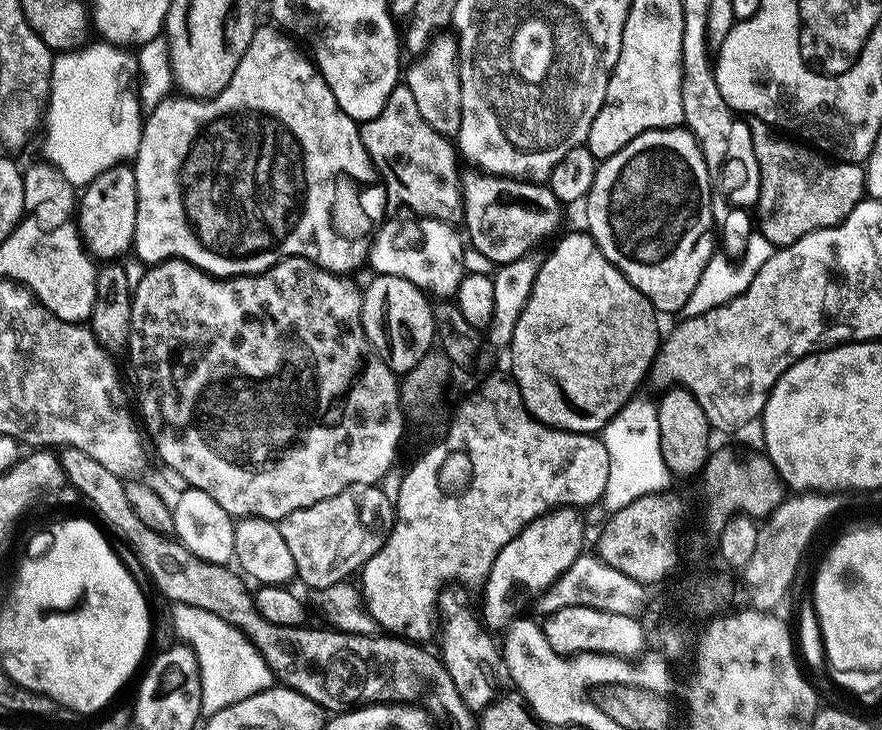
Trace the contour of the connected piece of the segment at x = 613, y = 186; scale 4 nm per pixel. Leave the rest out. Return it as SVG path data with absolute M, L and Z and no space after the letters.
M683 127L669 129L654 128L651 132L638 134L638 138L634 138L634 142L622 146L622 150L618 150L618 154L614 154L597 167L596 177L590 186L582 207L584 207L584 216L588 219L586 231L589 236L594 238L594 242L600 247L602 254L606 254L606 258L610 258L612 265L652 303L652 307L656 309L657 313L673 312L673 314L679 314L682 306L686 306L686 298L690 298L694 286L698 286L698 278L702 278L702 270L706 270L710 258L714 255L712 200L714 201L712 175L708 173L708 167L704 161L700 143L693 138L692 133Z

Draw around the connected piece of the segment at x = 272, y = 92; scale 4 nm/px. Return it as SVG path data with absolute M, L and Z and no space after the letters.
M271 26L272 28L257 27L252 34L252 40L248 43L248 49L242 54L242 58L238 62L238 66L234 70L234 78L230 78L230 82L216 96L208 99L204 98L169 98L163 100L157 108L151 109L147 113L146 119L143 121L140 130L140 145L134 157L134 167L136 169L136 189L138 190L138 210L136 211L136 221L134 222L134 238L132 239L132 248L136 256L140 260L145 260L145 265L161 264L164 260L177 259L190 262L196 268L200 268L203 272L208 272L211 276L227 278L230 276L252 276L255 272L265 272L268 268L273 268L279 260L286 256L301 256L307 260L313 260L314 263L325 273L329 274L351 274L355 268L365 266L369 259L369 249L373 243L374 233L379 225L383 224L386 219L384 211L390 208L388 195L384 189L383 183L377 182L378 173L375 166L372 164L368 152L364 148L364 143L360 137L360 124L357 121L350 119L349 116L342 110L342 106L338 106L338 102L334 98L334 94L330 94L330 86L326 86L326 82L322 78L320 69L307 55L300 53L301 45L293 42L291 39L284 40L285 33L279 27Z

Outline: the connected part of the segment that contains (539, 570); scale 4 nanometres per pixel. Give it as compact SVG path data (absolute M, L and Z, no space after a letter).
M572 506L554 508L551 512L546 512L543 516L539 516L537 520L529 522L514 539L506 542L506 546L502 546L498 558L494 558L494 566L490 566L488 579L482 585L482 591L484 591L482 620L489 629L507 629L509 623L517 619L519 612L516 611L528 599L529 603L533 599L534 594L543 592L544 589L553 584L582 555L583 548L580 547L584 544L584 528L580 525L580 516L576 512L579 511Z

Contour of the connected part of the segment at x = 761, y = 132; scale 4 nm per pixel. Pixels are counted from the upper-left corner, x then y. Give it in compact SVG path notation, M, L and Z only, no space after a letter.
M757 116L747 117L747 122L760 171L758 232L774 248L792 245L798 238L819 228L836 227L860 200L865 199L865 169L861 165L833 162L803 143L791 144L783 140L788 138Z

